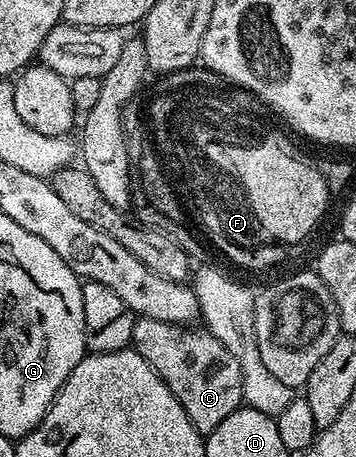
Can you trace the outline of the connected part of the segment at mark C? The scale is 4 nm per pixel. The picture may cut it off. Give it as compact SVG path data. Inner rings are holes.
M154 318L137 319L132 331L131 347L166 382L178 398L190 422L202 434L213 432L230 414L244 404L242 370L238 358L206 330L195 332L195 327L171 324Z

